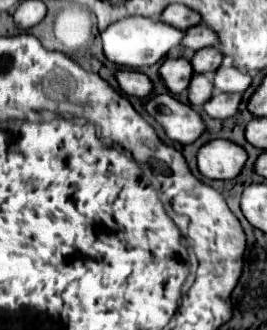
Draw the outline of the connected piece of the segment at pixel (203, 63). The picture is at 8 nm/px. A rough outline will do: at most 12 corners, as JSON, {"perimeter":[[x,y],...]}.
{"perimeter":[[218,47],[196,51],[196,73],[214,73],[224,55]]}

